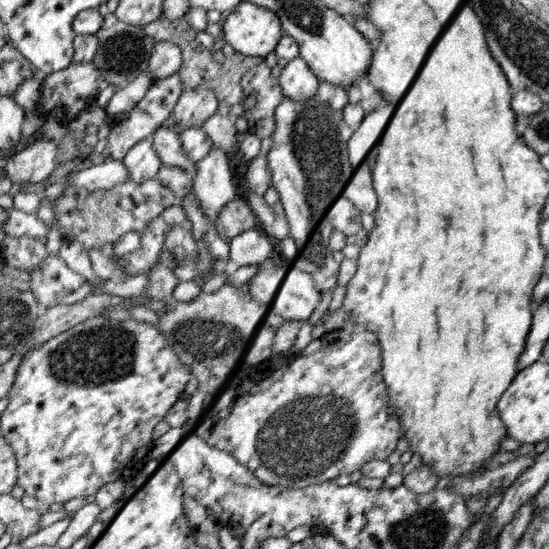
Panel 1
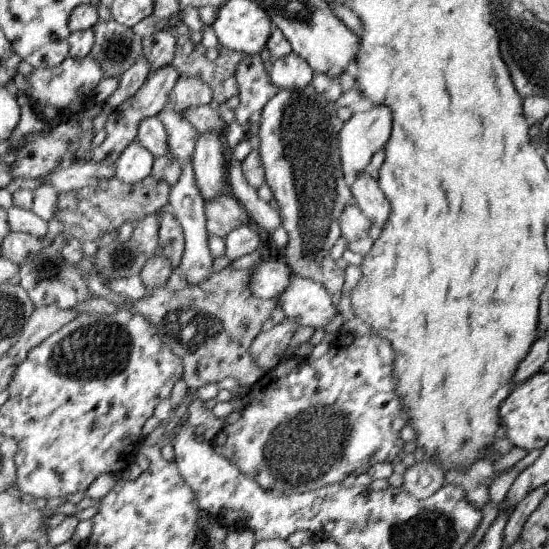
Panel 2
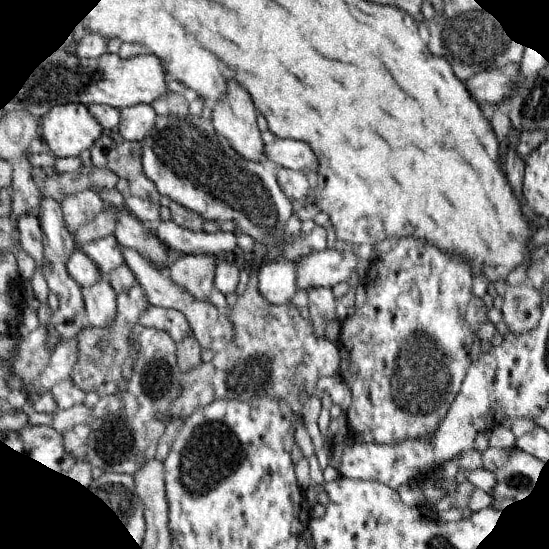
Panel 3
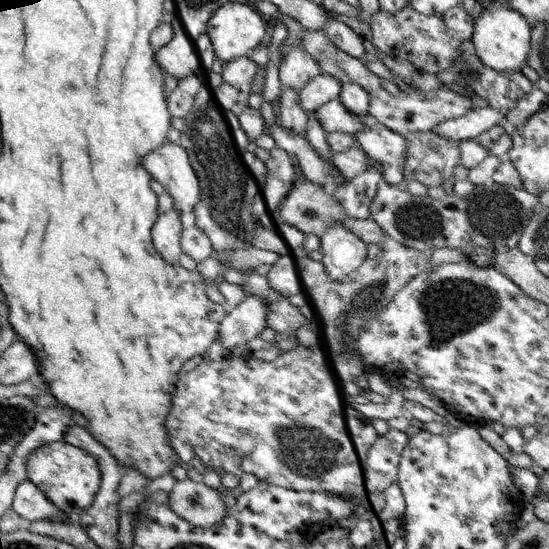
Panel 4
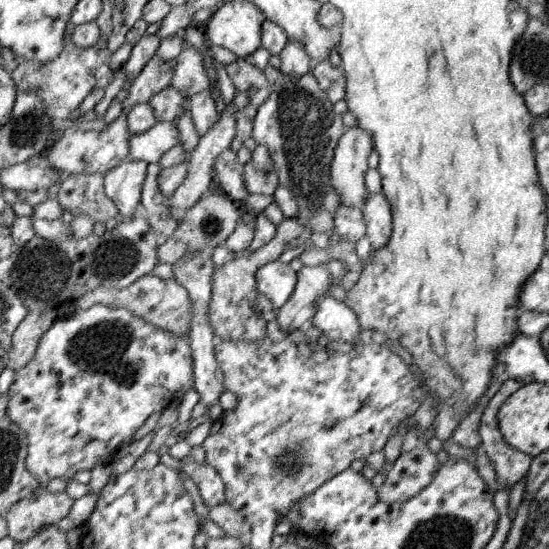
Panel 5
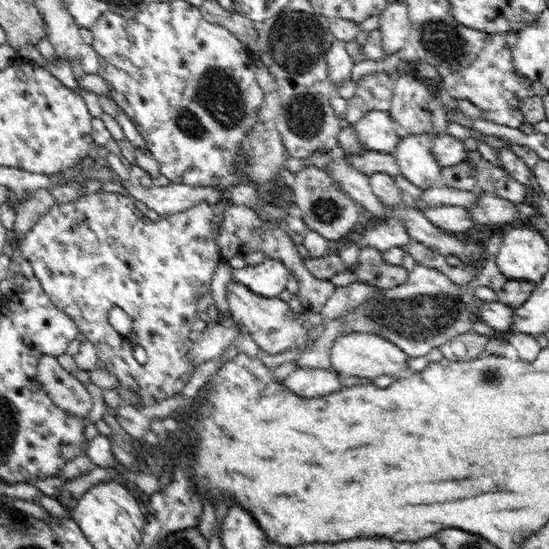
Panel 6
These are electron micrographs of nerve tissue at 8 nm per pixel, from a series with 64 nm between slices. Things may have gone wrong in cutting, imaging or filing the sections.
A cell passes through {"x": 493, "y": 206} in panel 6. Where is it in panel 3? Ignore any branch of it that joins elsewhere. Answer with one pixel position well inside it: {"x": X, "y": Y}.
{"x": 80, "y": 209}

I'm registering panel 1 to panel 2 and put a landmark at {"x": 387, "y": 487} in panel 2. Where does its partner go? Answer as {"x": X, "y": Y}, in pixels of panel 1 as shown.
{"x": 382, "y": 483}

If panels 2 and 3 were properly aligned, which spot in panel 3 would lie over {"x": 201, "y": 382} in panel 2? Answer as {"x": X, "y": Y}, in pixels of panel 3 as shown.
{"x": 303, "y": 402}

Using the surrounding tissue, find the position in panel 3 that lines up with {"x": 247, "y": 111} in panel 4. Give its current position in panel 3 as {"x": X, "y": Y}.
{"x": 134, "y": 181}

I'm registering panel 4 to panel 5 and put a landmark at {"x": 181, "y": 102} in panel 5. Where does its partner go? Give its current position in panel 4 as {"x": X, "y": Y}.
{"x": 312, "y": 87}

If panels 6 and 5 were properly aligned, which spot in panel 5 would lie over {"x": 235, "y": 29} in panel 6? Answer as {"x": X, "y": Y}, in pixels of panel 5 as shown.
{"x": 33, "y": 334}

